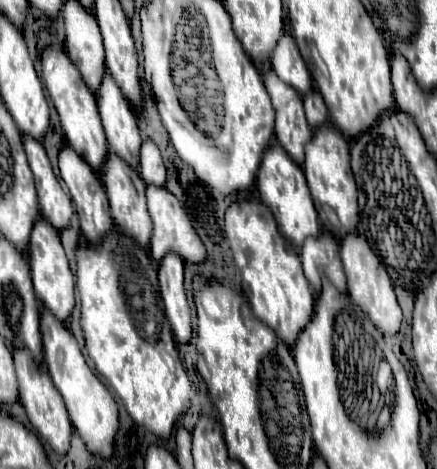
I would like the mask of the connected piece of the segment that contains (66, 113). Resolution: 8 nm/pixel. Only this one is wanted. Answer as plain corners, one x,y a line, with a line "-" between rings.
47,47
41,55
41,63
42,82
44,87
47,87
47,93
51,95
51,101
59,113
67,145
71,149
75,149
75,153
81,155
95,173
101,173
101,169
107,161
107,141
105,141
105,133
101,129
95,95
87,89
87,85
81,79
81,73
77,73
77,67
69,61
69,57
63,49

